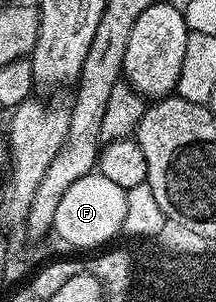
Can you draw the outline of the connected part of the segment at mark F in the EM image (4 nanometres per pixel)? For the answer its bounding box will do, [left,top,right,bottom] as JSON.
[54,171,127,249]

